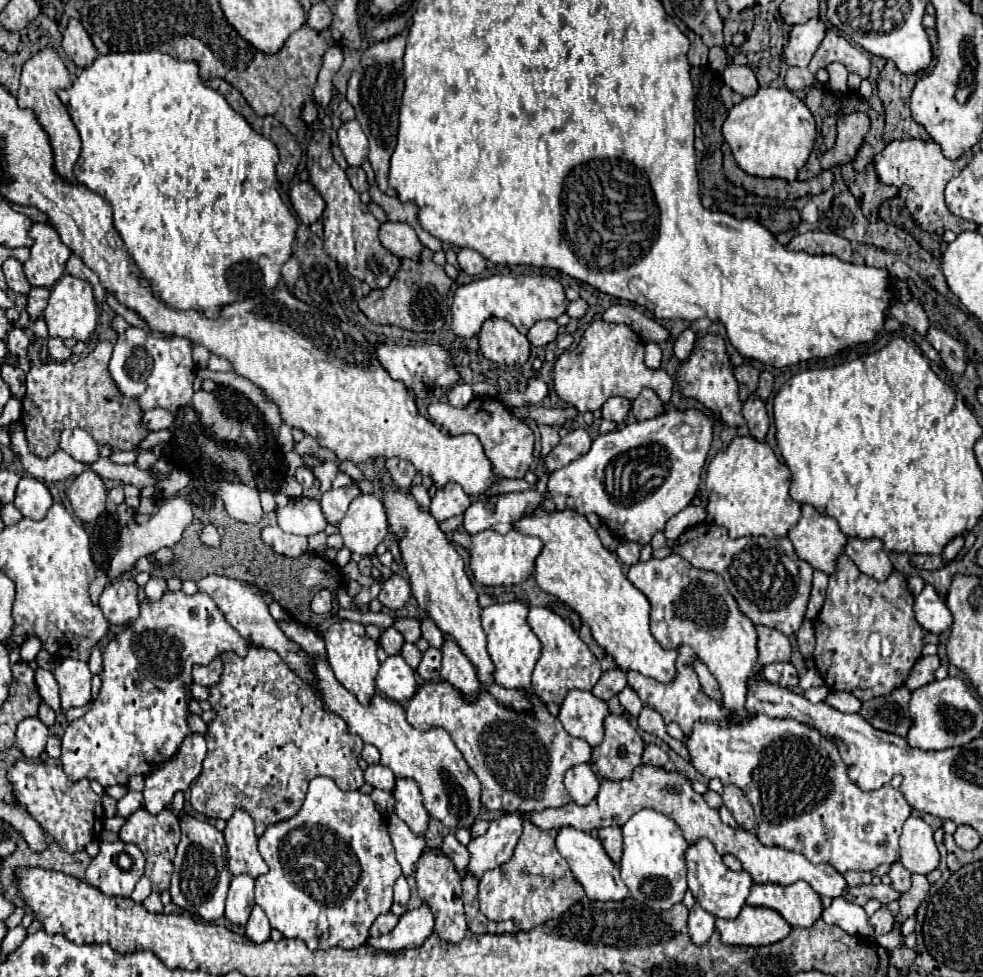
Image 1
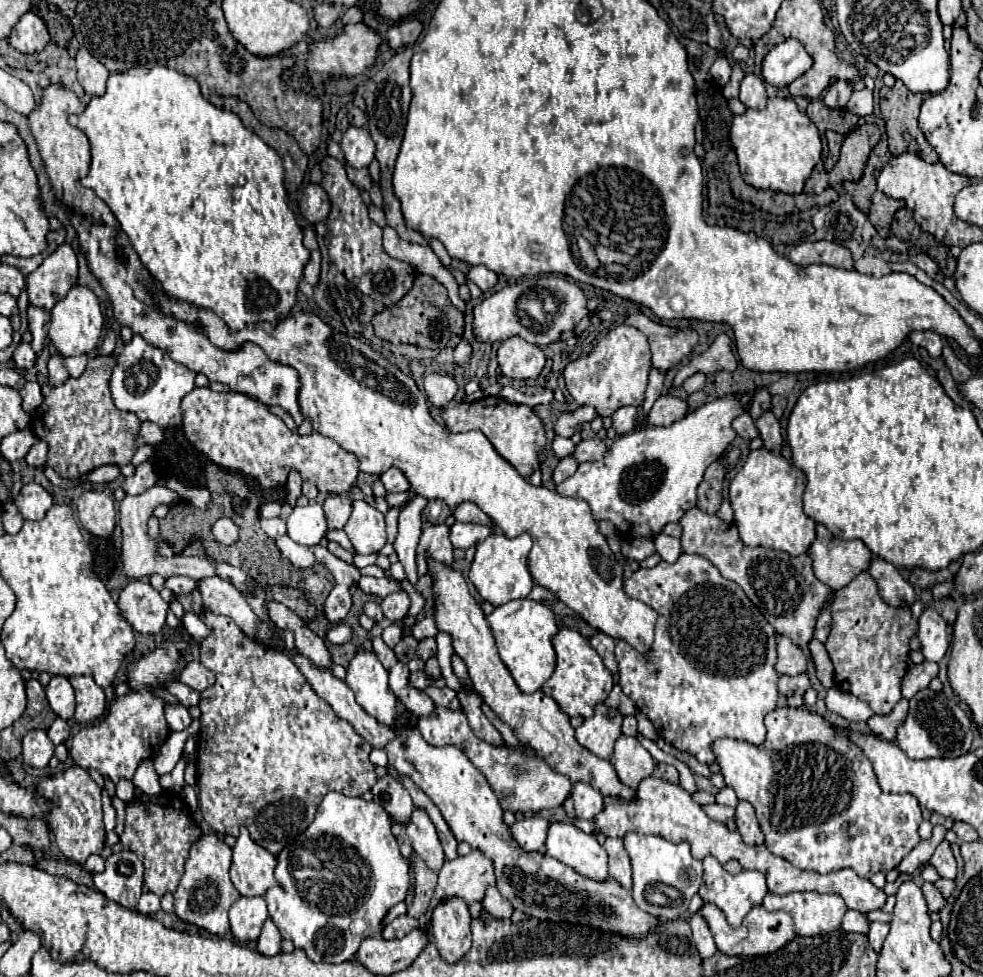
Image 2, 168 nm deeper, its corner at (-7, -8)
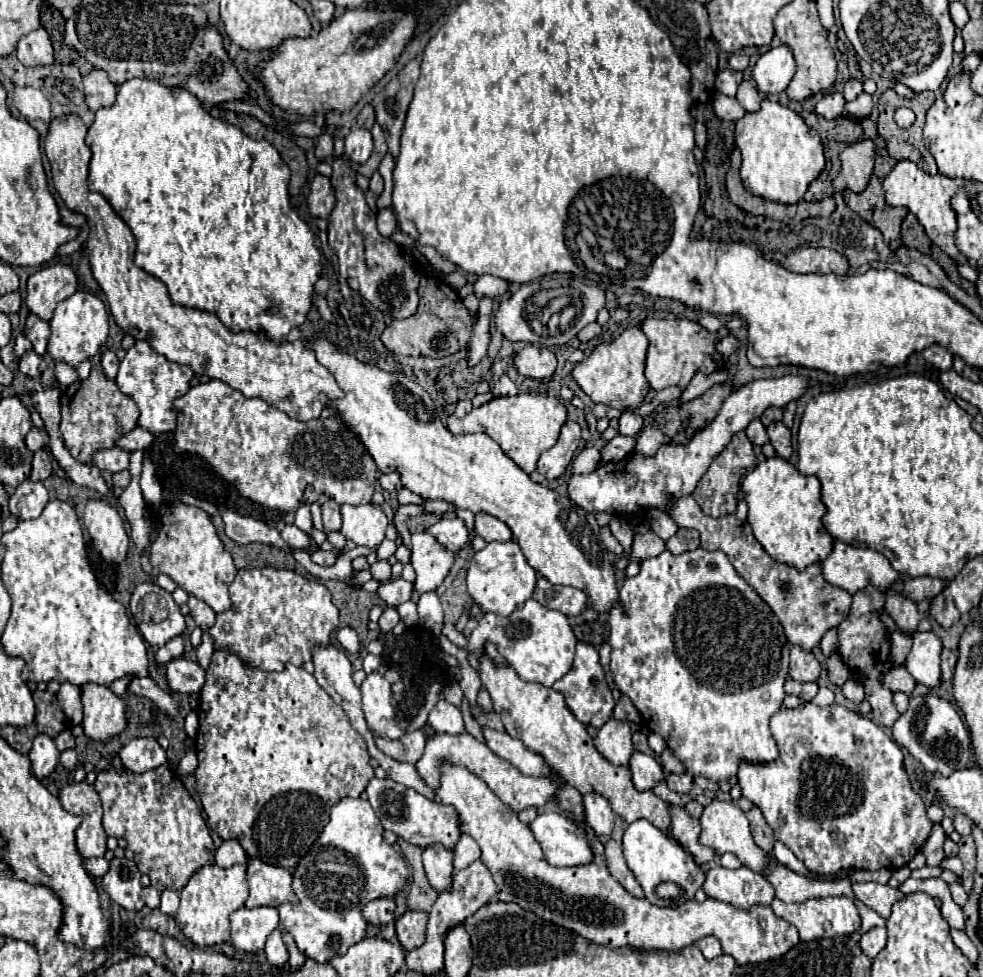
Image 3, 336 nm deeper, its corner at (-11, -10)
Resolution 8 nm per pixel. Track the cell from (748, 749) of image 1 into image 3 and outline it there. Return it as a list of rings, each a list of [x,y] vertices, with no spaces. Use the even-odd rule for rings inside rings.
[[[812,701],[802,703],[796,709],[780,709],[772,719],[770,719],[770,729],[772,735],[778,743],[780,749],[780,757],[772,763],[766,765],[752,765],[752,763],[740,763],[738,769],[738,783],[742,787],[742,795],[746,799],[750,799],[756,807],[760,807],[760,811],[764,813],[764,819],[768,821],[768,825],[774,831],[774,837],[778,841],[782,841],[810,871],[816,871],[818,875],[830,875],[836,873],[840,869],[868,869],[868,871],[876,871],[876,869],[900,869],[904,865],[908,865],[914,855],[922,849],[924,841],[930,835],[932,829],[932,821],[926,817],[926,807],[924,801],[920,799],[918,793],[914,793],[912,785],[910,785],[910,777],[904,769],[904,755],[902,749],[884,733],[884,729],[874,723],[872,719],[868,719],[866,715],[860,715],[856,711],[846,709],[844,705],[830,705],[830,707],[818,707]]]

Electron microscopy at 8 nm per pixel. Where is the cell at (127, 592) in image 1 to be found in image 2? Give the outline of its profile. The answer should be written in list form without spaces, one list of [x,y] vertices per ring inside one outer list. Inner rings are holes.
[[[130,581],[120,591],[118,609],[134,631],[154,635],[160,633],[166,623],[168,605],[148,581]]]

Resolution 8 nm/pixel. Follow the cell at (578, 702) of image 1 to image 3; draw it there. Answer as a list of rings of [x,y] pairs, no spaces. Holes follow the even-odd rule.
[[[610,719],[600,731],[598,737],[594,739],[596,749],[614,765],[628,765],[630,753],[634,753],[632,745],[632,731],[628,721],[618,721]]]

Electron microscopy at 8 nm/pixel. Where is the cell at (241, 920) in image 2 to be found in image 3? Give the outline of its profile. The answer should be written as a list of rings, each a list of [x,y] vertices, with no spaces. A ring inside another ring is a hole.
[[[254,907],[238,909],[230,915],[232,923],[232,945],[242,953],[260,953],[264,951],[266,937],[278,929],[280,917],[276,907]]]

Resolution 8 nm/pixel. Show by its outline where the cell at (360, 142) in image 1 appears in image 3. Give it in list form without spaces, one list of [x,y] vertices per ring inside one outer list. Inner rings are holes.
[[[356,127],[346,137],[346,157],[354,163],[366,163],[372,153],[372,135],[368,129]]]

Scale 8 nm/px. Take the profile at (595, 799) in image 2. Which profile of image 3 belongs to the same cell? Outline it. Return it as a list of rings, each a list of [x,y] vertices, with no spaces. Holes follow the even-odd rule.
[[[598,793],[584,795],[582,803],[584,803],[588,825],[596,831],[596,835],[608,837],[614,829],[614,813],[610,809],[610,803]]]

